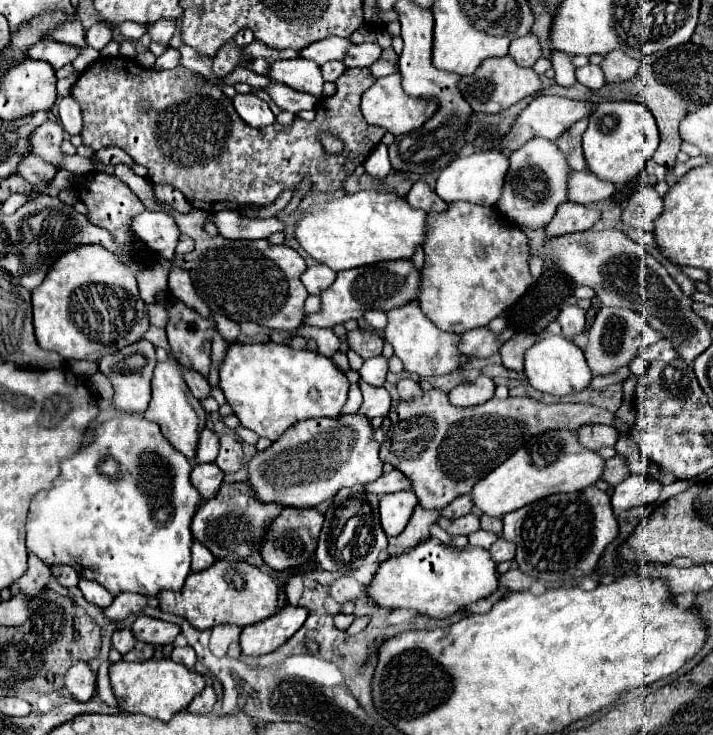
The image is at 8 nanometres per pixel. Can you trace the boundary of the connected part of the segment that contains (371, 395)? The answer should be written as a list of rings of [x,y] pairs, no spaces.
[[[364,381],[358,383],[360,391],[364,395],[364,401],[358,409],[360,415],[364,415],[366,419],[374,419],[374,417],[386,417],[390,411],[390,395],[384,387],[376,387],[372,389],[372,385],[366,385]]]

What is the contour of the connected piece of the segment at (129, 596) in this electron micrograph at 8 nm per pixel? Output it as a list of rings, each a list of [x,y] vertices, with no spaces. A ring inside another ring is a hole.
[[[120,593],[114,597],[112,605],[104,609],[104,615],[112,623],[122,623],[130,613],[138,613],[146,605],[148,597],[140,597],[138,593]]]

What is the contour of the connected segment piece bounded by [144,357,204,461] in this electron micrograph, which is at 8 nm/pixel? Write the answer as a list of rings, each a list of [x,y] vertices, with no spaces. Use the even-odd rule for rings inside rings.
[[[168,357],[166,361],[158,363],[154,369],[154,377],[152,377],[152,401],[144,413],[144,417],[148,421],[154,421],[160,429],[162,435],[180,451],[184,453],[190,461],[194,461],[194,453],[196,453],[196,441],[200,431],[204,429],[204,419],[200,419],[198,413],[204,413],[202,405],[192,397],[182,371],[178,367],[178,361]]]

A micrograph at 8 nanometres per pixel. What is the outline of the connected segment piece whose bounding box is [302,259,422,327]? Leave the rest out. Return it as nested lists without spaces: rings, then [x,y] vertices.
[[[410,259],[380,261],[374,265],[340,271],[336,281],[320,295],[322,297],[320,313],[308,315],[302,323],[304,326],[332,327],[332,325],[344,323],[348,319],[360,319],[370,309],[378,309],[378,311],[386,313],[390,309],[416,301],[420,283],[422,283],[422,273],[420,273],[420,269],[414,267],[414,263]]]

